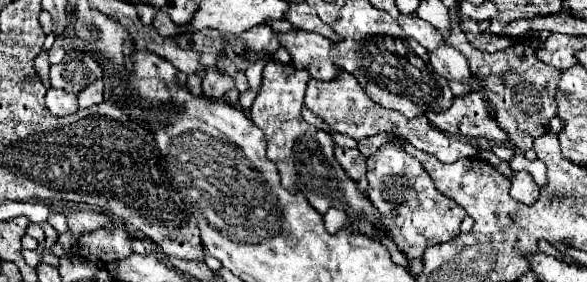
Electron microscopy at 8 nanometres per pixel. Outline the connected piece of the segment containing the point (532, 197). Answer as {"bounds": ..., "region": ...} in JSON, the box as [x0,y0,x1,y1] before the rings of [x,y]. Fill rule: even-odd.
{"bounds":[511,171,537,205],"region":[[[517,171],[511,177],[511,197],[515,201],[521,201],[525,205],[533,205],[537,201],[537,183],[533,181],[533,177],[527,171]]]}

